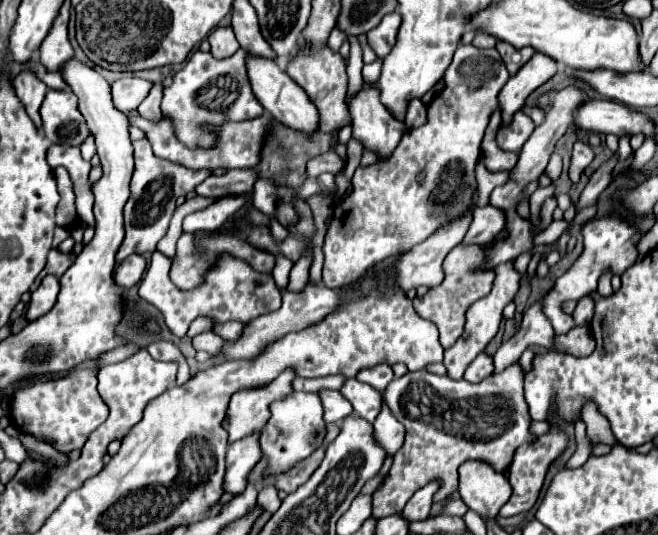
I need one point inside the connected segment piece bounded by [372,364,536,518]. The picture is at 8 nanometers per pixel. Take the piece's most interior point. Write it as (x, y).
(493, 421)

